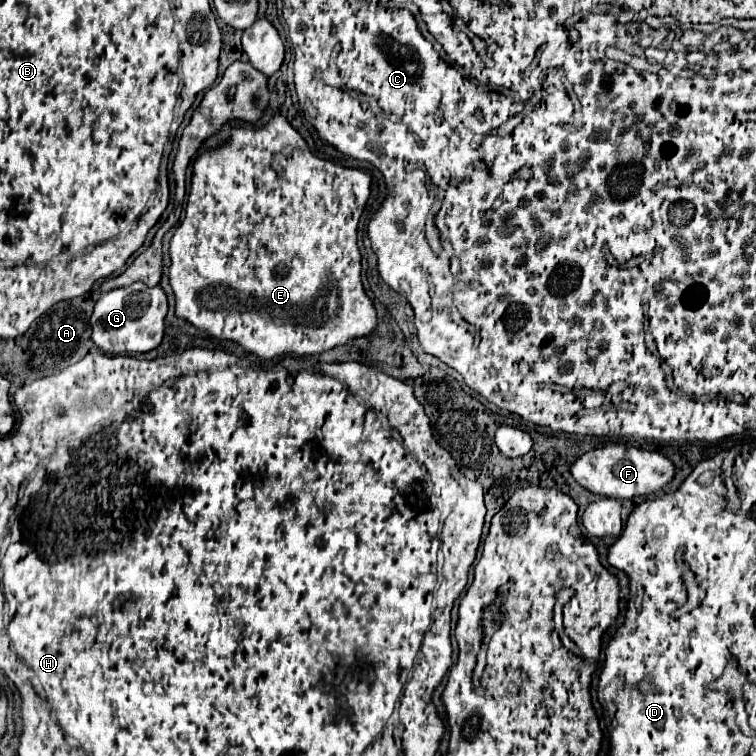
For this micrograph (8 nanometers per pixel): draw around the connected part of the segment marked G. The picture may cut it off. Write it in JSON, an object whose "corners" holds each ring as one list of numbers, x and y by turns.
{"corners":[[133,283,129,287,113,289,103,293,95,305,91,327,93,341,105,353,145,353,155,349,165,331,165,315,167,315,167,295,157,287,147,287,145,283]]}

